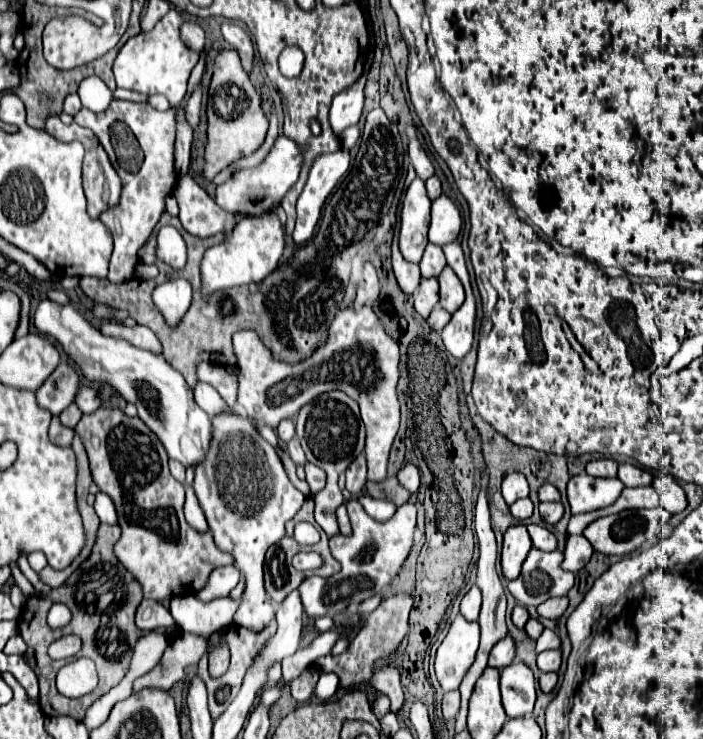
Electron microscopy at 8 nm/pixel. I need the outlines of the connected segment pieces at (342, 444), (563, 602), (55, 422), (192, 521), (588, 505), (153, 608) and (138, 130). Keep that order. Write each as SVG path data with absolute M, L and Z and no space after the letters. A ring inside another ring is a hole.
M329 391L315 397L311 403L307 403L299 411L295 423L297 423L297 437L301 439L307 463L313 463L327 473L327 485L317 495L313 495L313 501L315 501L315 521L331 537L339 532L335 521L335 509L341 503L345 503L341 489L337 485L339 473L343 473L365 447L365 427L359 417L359 407L343 391Z
M563 595L563 597L551 597L551 599L547 599L545 603L541 603L541 605L537 607L539 615L541 615L541 617L547 617L547 619L557 619L557 617L561 617L561 615L565 613L565 609L567 609L567 597L565 597L565 595Z
M55 415L51 419L51 427L49 427L49 437L55 445L61 445L61 447L69 447L71 445L71 439L73 439L73 429L69 427L63 427L59 423L59 417Z
M185 485L185 491L187 491L187 501L185 501L185 519L187 523L195 529L195 531L207 531L207 521L205 521L205 515L203 515L203 509L197 501L197 495L193 491L191 485Z
M575 475L567 485L567 499L571 513L587 513L595 509L609 507L623 491L623 483L613 479L595 479L591 475Z
M143 599L141 601L135 621L143 631L155 631L155 629L173 625L173 617L171 617L169 609L163 603L153 601L153 599Z
M115 99L105 113L93 113L89 109L81 109L75 115L75 123L91 129L97 135L97 139L105 147L113 167L117 169L117 173L123 181L123 193L121 193L119 207L105 211L101 221L115 239L107 279L113 283L125 283L133 277L133 269L137 265L137 251L149 241L151 231L155 229L161 215L165 213L165 199L177 187L177 171L175 171L177 109L157 111L149 103L133 103L133 101ZM111 151L115 151L119 165L113 161ZM119 167L121 169L139 169L139 171L125 173L125 171L119 171Z

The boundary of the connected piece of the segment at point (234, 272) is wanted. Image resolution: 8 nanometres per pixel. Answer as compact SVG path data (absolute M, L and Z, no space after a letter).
M273 211L263 213L259 217L245 217L223 243L211 247L205 253L201 261L203 297L217 289L229 289L237 285L263 281L277 267L283 249L285 249L285 229Z

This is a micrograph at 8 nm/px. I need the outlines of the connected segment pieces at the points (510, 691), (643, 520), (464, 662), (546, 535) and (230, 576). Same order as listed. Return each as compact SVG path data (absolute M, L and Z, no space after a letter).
M519 661L501 669L501 697L507 717L527 717L537 699L533 671Z
M663 507L633 509L633 511L623 511L623 513L601 517L597 521L593 521L585 529L583 535L589 539L589 543L593 545L593 549L599 551L599 553L603 553L603 555L629 555L631 551L639 549L641 543L657 537L659 531L661 531L661 527L669 519L671 519L671 513L667 513L667 509L663 509Z
M457 615L435 657L435 673L443 691L453 691L459 687L465 671L475 661L477 649L479 623L467 623L463 615Z
M527 525L527 531L531 535L533 547L537 547L541 551L555 551L557 549L557 539L547 527L543 527L543 525Z
M233 565L219 567L219 569L215 569L215 571L211 573L207 587L201 589L201 591L197 593L197 597L199 597L201 601L211 601L211 599L215 599L215 597L225 597L225 595L229 595L229 591L239 583L239 577L241 577L241 573L239 573L237 567L233 567Z

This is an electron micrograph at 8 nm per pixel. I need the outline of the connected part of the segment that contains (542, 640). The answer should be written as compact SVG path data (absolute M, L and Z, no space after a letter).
M545 629L541 633L541 637L537 639L537 653L545 651L545 649L559 649L559 647L561 647L561 639L551 629Z

